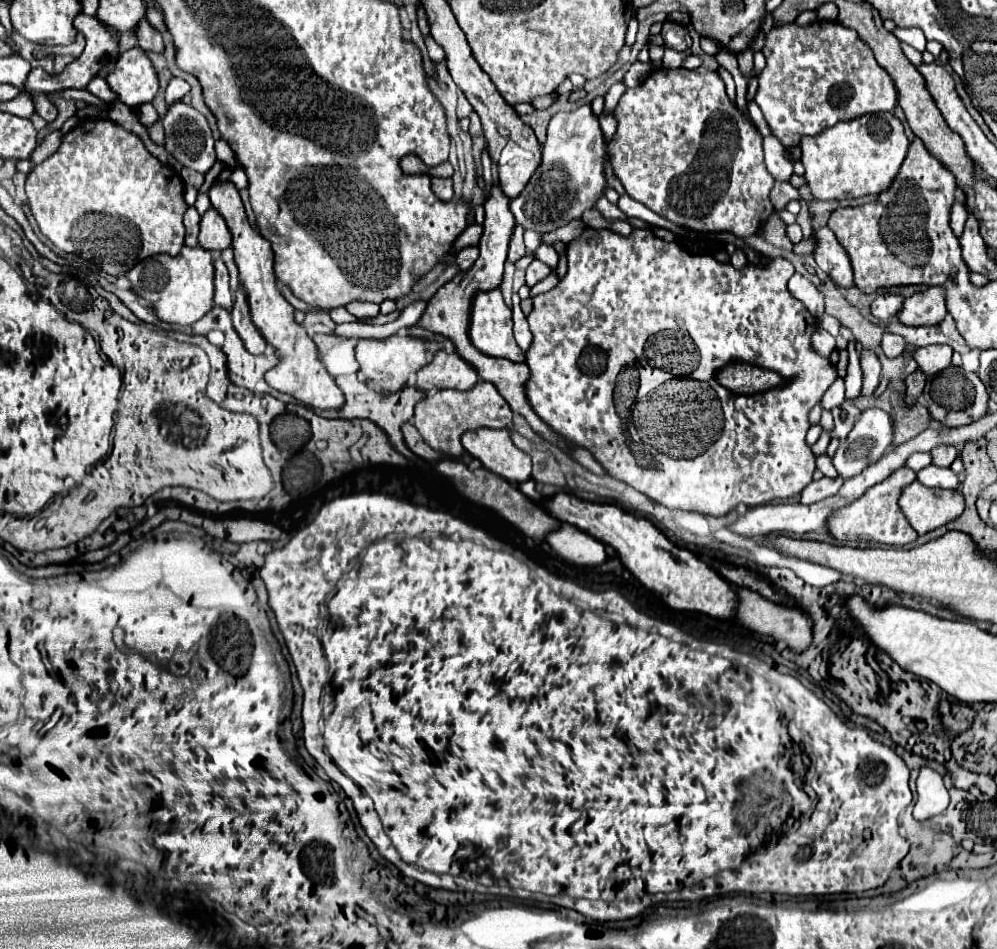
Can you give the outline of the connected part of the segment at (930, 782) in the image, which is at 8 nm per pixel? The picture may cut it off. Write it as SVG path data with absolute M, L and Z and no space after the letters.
M921 768L917 778L917 802L913 808L915 820L927 820L941 814L949 804L949 792L943 786L943 778L931 770Z

